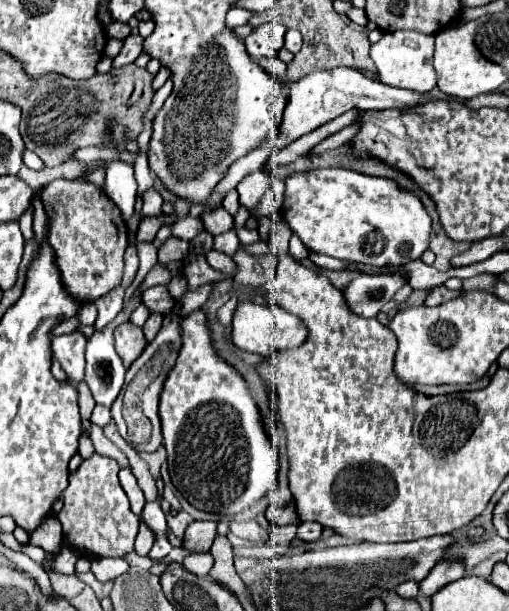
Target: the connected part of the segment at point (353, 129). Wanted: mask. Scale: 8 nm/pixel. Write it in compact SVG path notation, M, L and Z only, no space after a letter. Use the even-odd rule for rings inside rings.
M354 124L343 128L341 131L329 136L309 151L310 155L320 155L327 150L336 149L349 142L358 132L359 125Z

